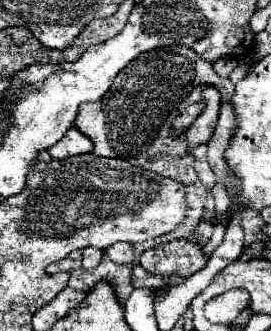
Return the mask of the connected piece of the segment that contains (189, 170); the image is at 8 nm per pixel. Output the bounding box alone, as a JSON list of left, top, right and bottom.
[75,47,213,221]

